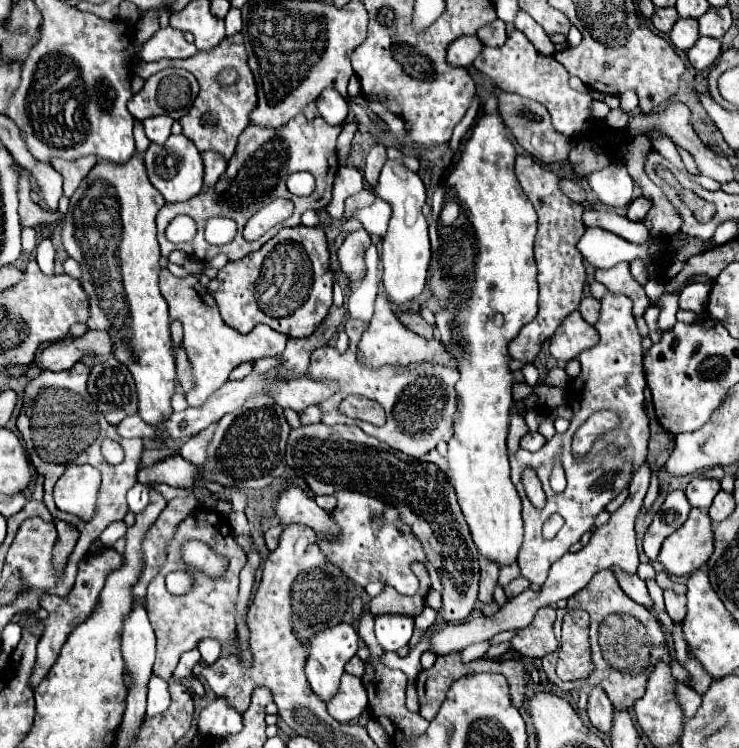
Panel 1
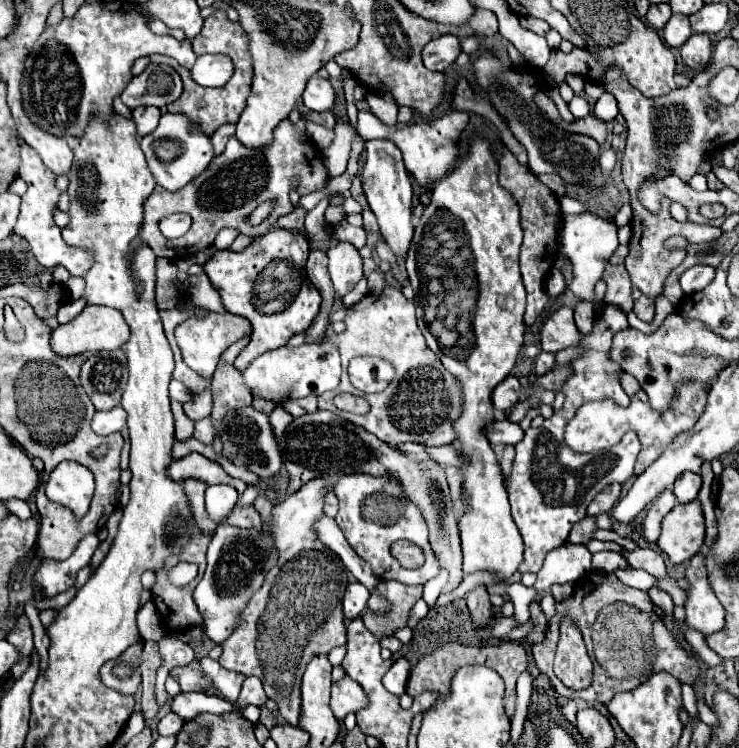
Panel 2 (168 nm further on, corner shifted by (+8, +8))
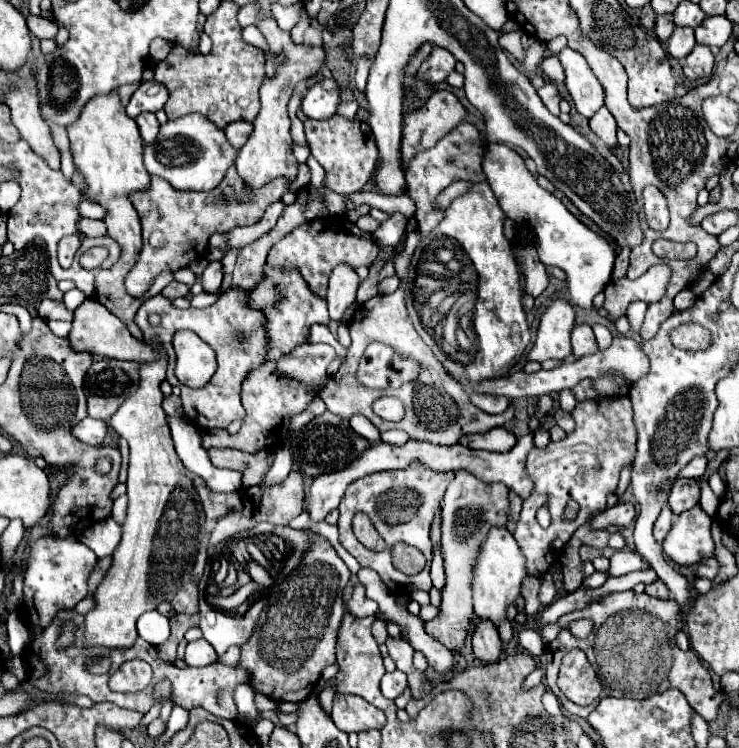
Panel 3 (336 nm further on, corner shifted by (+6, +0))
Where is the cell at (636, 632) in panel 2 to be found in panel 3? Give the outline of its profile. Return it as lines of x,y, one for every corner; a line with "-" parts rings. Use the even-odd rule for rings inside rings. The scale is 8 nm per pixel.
632,590
614,592
600,602
588,604
584,610
576,610
560,616
558,626
560,626
558,638
546,646
546,684
568,714
588,718
588,714
598,706
598,702
592,702
590,706
578,706
570,700
564,700
560,688
556,686
560,658
564,656
566,650
580,648
586,652
590,664
594,666
602,682
600,698
606,698
606,696
648,698
668,688
678,688
688,698
690,706
706,722
718,716
722,694
714,690
708,668
704,668
704,664
692,650
684,652
674,644
674,634
682,628
680,608
676,600
670,598
668,602
664,602
660,598
650,598
648,594
636,596
-
576,620
592,620
594,628
588,638
572,636
572,632
568,630
568,624

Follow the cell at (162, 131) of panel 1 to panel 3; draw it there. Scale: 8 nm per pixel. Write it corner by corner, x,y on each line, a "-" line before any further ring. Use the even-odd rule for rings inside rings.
142,112
142,116
136,118
136,124
138,124
140,134
142,134
142,140
144,140
146,144
150,144
150,142
156,140
160,124
158,124
158,120
156,120
156,116
154,116
152,112

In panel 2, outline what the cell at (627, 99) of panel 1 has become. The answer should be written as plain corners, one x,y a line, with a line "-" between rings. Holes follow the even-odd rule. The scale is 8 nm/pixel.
604,92
598,98
598,102
594,104
594,116
598,120
602,120
602,122
612,122
618,116
618,104
616,104
616,100
614,100
612,94

